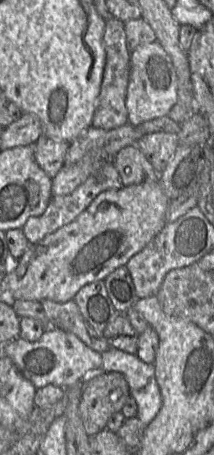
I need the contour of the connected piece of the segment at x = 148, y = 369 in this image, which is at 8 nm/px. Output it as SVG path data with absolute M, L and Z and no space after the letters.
M114 347L101 354L101 370L120 372L124 375L129 385L130 395L138 406L137 418L144 425L149 424L162 407L162 396L155 378L154 364L145 363L136 354Z

